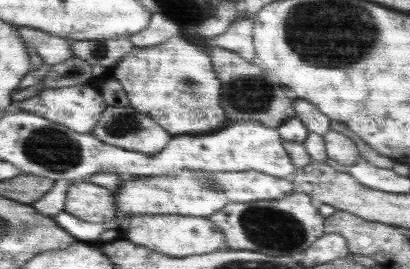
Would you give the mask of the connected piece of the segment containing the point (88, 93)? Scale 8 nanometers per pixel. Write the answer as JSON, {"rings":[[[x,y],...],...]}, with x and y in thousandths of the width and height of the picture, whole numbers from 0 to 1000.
{"rings":[[[210,312],[141,331],[107,331],[100,346],[59,372],[59,413],[80,416],[117,446],[156,461],[180,491],[220,498],[249,413],[261,398],[239,327]]]}

